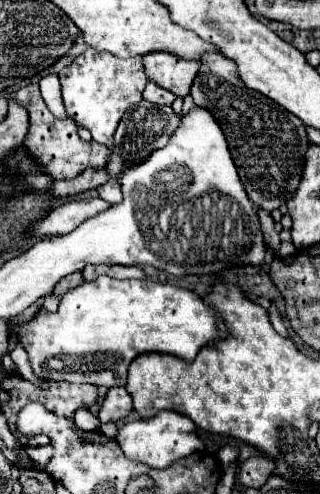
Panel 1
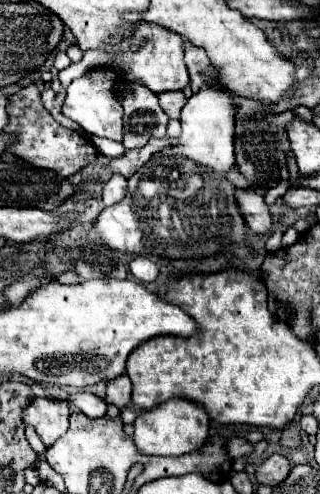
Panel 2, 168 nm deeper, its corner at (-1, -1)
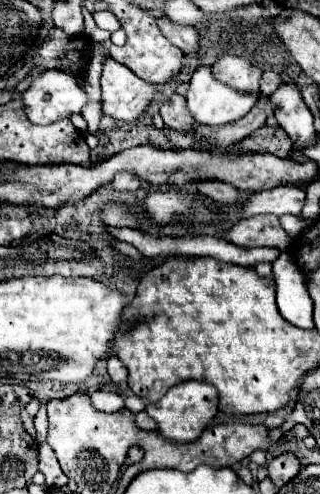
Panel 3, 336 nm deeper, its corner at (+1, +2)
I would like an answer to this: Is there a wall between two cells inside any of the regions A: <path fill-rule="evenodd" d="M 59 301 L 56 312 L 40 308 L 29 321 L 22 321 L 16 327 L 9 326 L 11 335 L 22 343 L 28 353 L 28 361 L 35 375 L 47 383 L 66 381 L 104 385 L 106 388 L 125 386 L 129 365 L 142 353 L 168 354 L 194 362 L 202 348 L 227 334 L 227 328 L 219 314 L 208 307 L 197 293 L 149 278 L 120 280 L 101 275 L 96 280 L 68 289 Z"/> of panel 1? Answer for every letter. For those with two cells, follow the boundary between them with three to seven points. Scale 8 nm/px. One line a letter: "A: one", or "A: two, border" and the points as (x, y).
A: one

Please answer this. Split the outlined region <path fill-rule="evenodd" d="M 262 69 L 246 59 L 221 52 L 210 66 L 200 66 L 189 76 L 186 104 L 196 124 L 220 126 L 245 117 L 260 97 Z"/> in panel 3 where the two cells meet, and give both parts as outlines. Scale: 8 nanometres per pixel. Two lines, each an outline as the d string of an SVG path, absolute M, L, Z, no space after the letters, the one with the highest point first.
M221 52L215 62L210 64L210 67L212 75L232 89L248 93L260 90L259 80L262 76L262 69L246 59L231 55L228 52Z
M210 66L198 67L190 74L188 82L186 104L196 124L215 127L241 119L253 109L260 97L259 92L248 93L228 87L212 75Z

